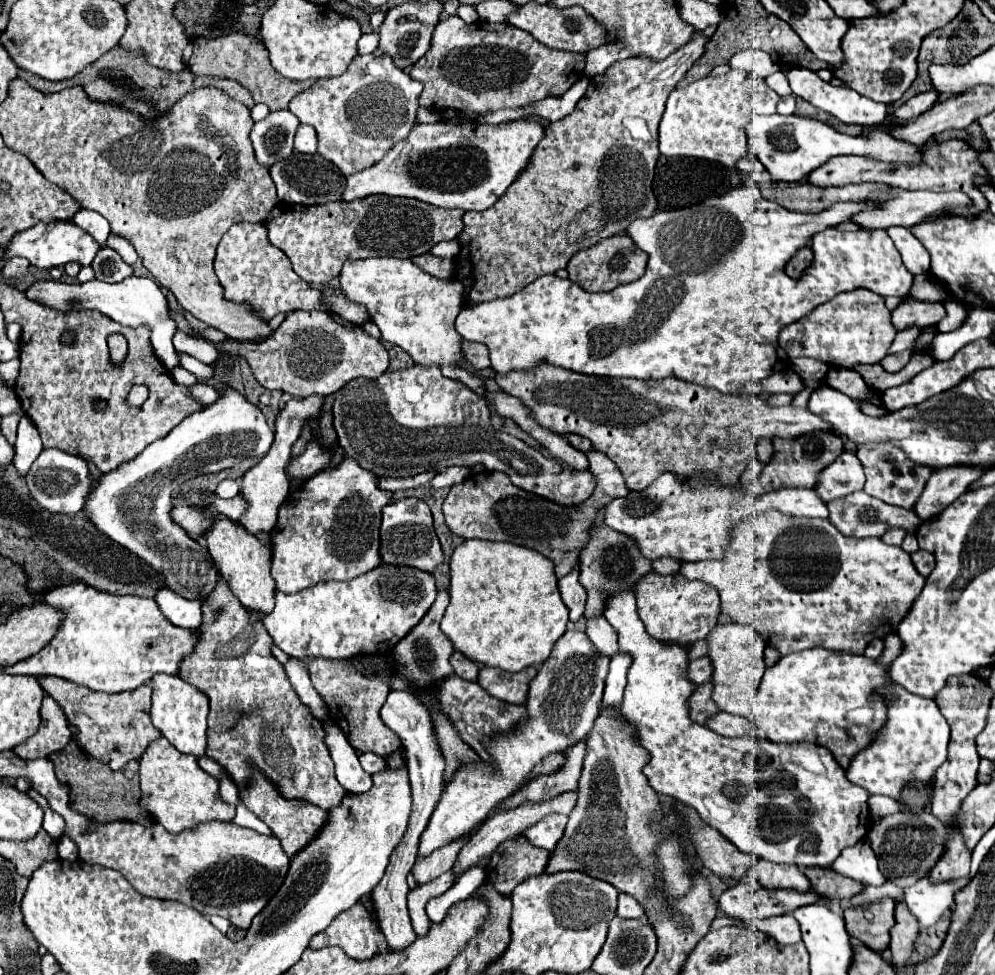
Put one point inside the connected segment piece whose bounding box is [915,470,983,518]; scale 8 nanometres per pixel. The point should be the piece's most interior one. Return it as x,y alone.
945,486

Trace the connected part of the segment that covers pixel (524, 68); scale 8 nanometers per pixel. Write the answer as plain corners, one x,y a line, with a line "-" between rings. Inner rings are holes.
457,16
443,18
433,32
433,42
429,52
411,66
411,78
423,82
423,92
419,96
419,106
431,110
457,110
461,114
485,114
493,110
505,108
527,108
535,102
545,100
547,96
561,96
565,94
581,76
583,76
585,56
575,52
563,52
545,48
545,44
537,42
529,32
515,28
511,24
467,24

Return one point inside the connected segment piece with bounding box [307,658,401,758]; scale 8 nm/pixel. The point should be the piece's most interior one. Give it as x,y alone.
354,701

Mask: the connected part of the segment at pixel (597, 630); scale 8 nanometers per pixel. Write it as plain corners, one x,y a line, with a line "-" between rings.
603,616
587,620
587,636
595,644
595,648
601,654
605,654
607,658
613,658
617,654
617,650
619,650
617,648
617,632

